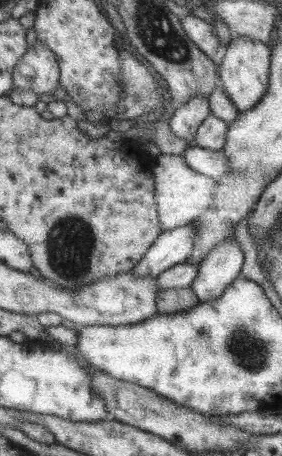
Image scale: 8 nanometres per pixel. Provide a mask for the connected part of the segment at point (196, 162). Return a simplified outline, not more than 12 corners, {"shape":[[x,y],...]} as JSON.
{"shape":[[188,147],[182,156],[194,171],[220,178],[230,169],[223,149]]}

